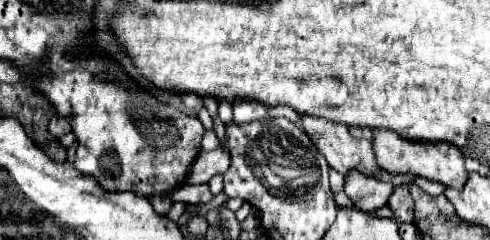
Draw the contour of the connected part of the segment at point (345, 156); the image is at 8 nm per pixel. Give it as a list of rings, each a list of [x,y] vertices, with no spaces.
[[[302,116],[302,128],[310,136],[310,140],[318,148],[318,152],[326,158],[328,166],[334,168],[336,172],[340,172],[342,176],[348,176],[350,172],[360,172],[364,176],[372,176],[372,178],[378,178],[378,180],[390,180],[394,186],[410,186],[414,182],[412,174],[402,174],[402,176],[396,174],[394,176],[394,174],[388,174],[386,170],[382,170],[376,162],[376,156],[374,156],[374,150],[372,150],[372,140],[352,138],[344,124],[336,124],[336,122],[330,122],[330,120],[324,120],[324,118],[314,118],[314,116]]]

